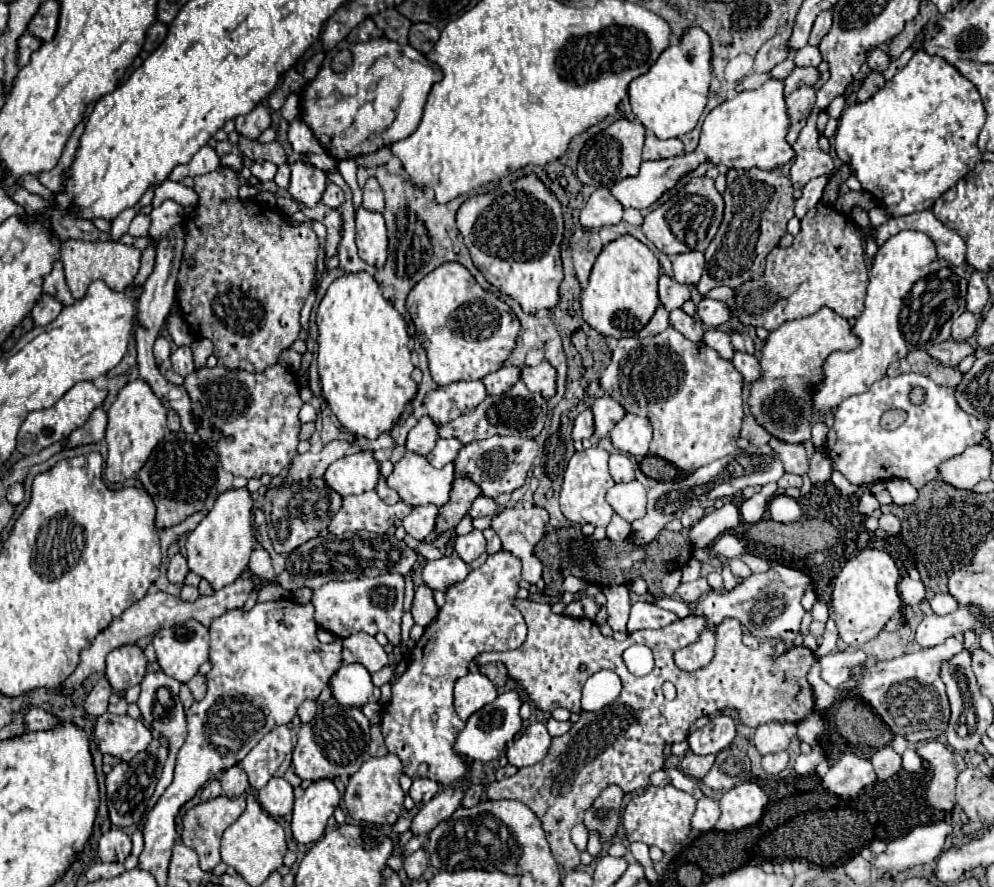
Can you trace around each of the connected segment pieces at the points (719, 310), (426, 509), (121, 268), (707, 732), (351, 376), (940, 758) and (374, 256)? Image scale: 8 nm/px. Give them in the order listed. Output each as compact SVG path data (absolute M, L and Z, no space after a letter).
M703 298L697 304L697 316L705 326L717 328L717 326L721 326L721 324L725 324L729 320L729 308L719 300Z
M433 504L427 506L417 506L413 508L413 512L403 520L403 528L409 536L413 536L415 540L425 540L433 528L435 528L435 518L437 518L439 508Z
M69 238L63 242L63 248L61 248L61 262L63 262L65 280L67 280L67 286L69 286L75 300L81 300L85 296L89 284L95 280L103 280L111 290L117 290L117 292L127 288L139 270L139 258L141 258L139 250L125 246L121 242L113 242L113 240L85 242L85 240L71 240Z
M731 716L713 718L709 726L697 728L689 734L687 742L693 754L717 754L731 746L735 738L735 720Z
M365 270L341 274L327 288L317 308L317 326L319 326L319 336L317 336L319 376L321 376L323 396L329 402L331 412L355 436L365 436L373 440L381 432L391 430L399 422L399 416L405 410L407 402L413 400L417 384L411 378L413 364L411 364L411 352L407 348L409 342L407 322L393 308L393 304L387 298L383 298L381 284Z
M931 740L917 748L917 754L931 764L933 776L927 782L925 798L937 810L951 812L955 808L955 780L961 770L967 768L967 762L961 754L949 750L945 744Z
M357 210L357 248L359 256L371 266L383 266L387 260L387 230L379 212Z

